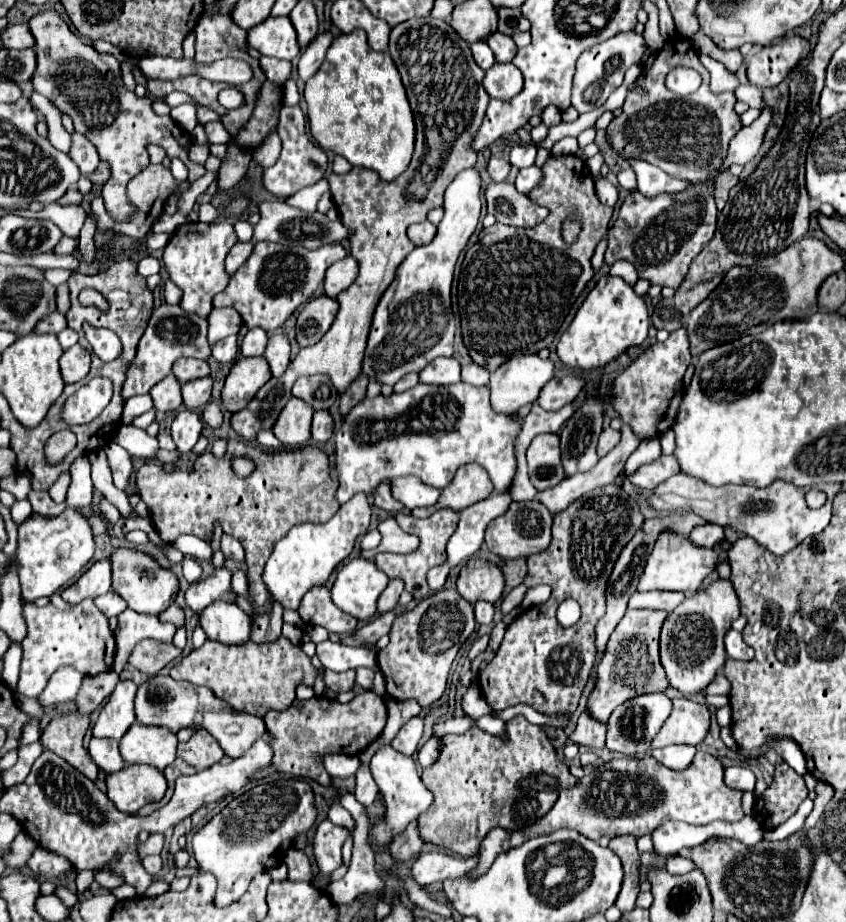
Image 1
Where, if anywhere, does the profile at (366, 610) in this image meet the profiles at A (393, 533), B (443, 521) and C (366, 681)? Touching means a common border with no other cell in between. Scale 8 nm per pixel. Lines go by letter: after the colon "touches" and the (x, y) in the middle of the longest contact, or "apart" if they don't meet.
A: touches (365, 559)
B: touches (381, 570)
C: apart

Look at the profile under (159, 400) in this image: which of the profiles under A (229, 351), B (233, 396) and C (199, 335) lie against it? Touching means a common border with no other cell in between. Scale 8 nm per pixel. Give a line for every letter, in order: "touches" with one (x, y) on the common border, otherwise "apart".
A: apart
B: apart
C: touches (158, 382)

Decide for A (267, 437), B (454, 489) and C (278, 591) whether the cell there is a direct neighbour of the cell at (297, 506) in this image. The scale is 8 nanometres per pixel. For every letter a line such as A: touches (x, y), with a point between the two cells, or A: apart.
A: touches (267, 450)
B: apart
C: touches (273, 549)

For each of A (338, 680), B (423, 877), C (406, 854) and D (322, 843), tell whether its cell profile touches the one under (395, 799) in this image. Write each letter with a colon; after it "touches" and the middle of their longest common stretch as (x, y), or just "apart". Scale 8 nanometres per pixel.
A: apart
B: apart
C: touches (402, 832)
D: apart

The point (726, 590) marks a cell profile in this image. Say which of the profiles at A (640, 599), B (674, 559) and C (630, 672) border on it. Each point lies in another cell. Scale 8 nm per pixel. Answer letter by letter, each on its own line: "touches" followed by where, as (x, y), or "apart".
A: touches (677, 605)
B: touches (695, 593)
C: touches (659, 652)

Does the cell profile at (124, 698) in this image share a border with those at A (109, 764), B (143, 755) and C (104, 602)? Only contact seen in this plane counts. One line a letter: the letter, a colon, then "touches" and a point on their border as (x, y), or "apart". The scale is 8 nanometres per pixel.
A: touches (106, 737)
B: touches (126, 731)
C: apart

